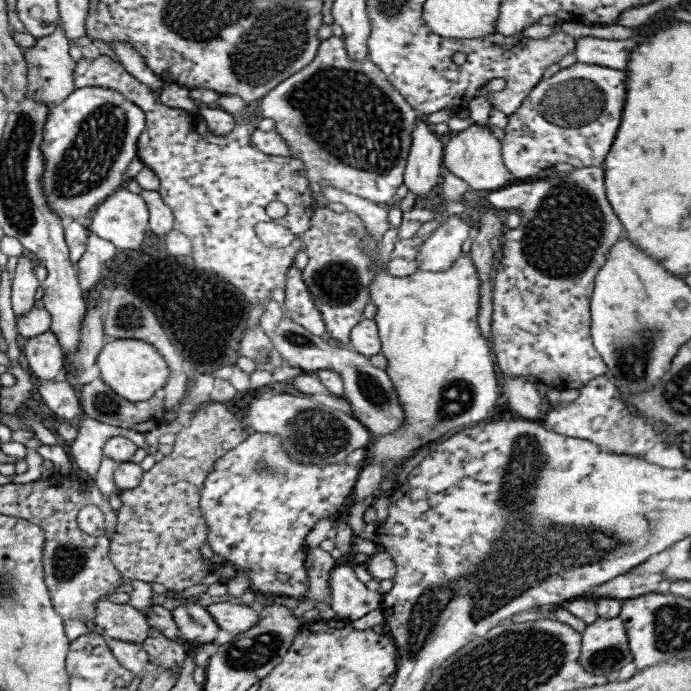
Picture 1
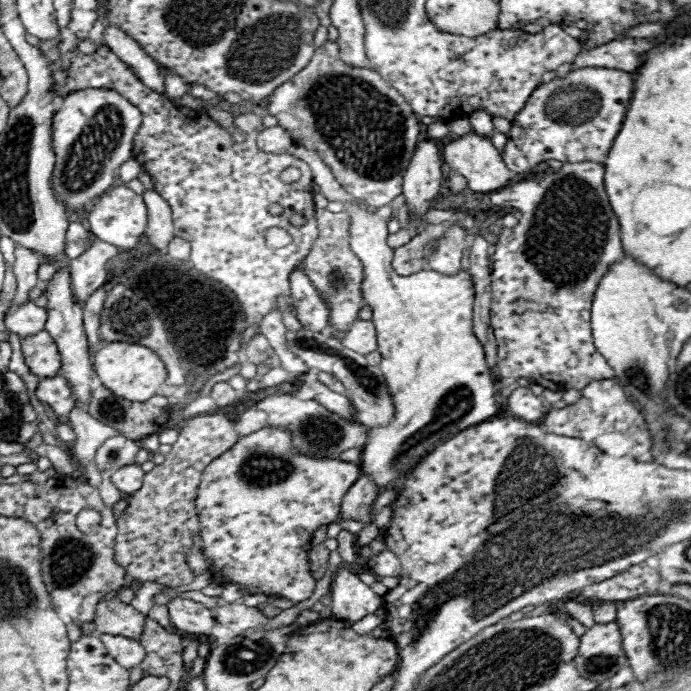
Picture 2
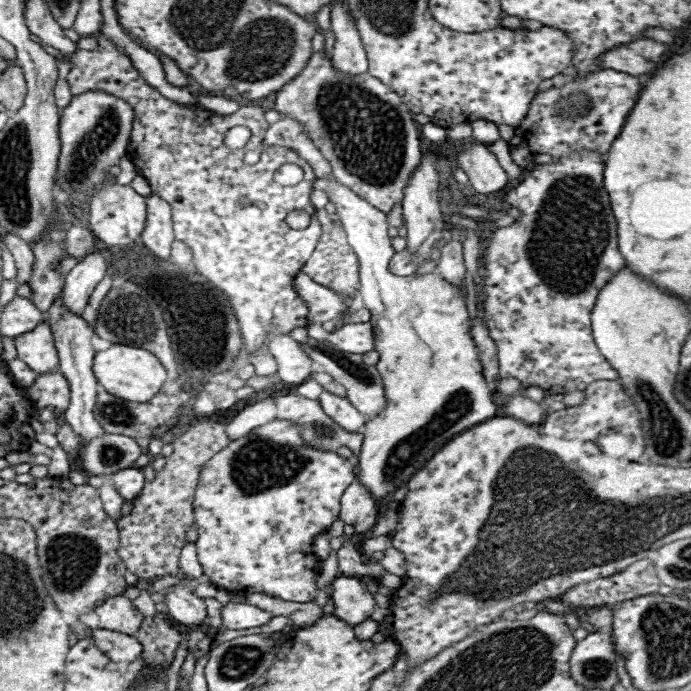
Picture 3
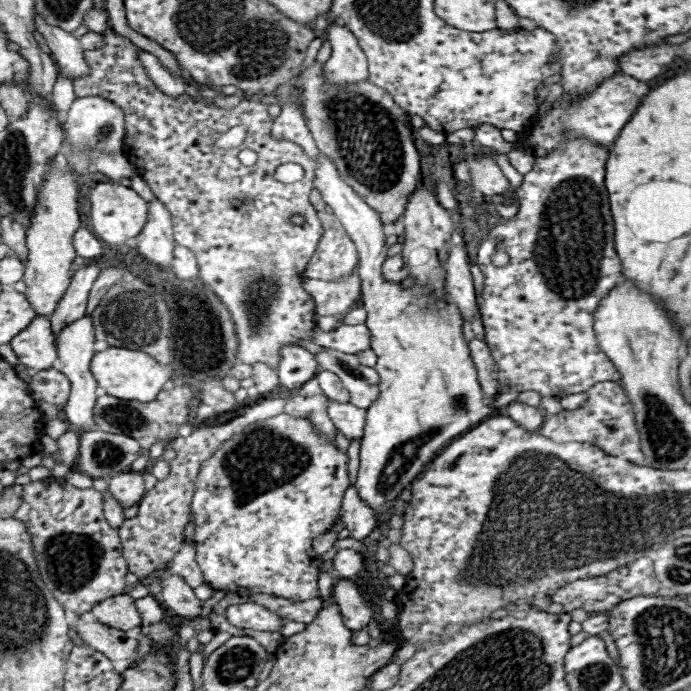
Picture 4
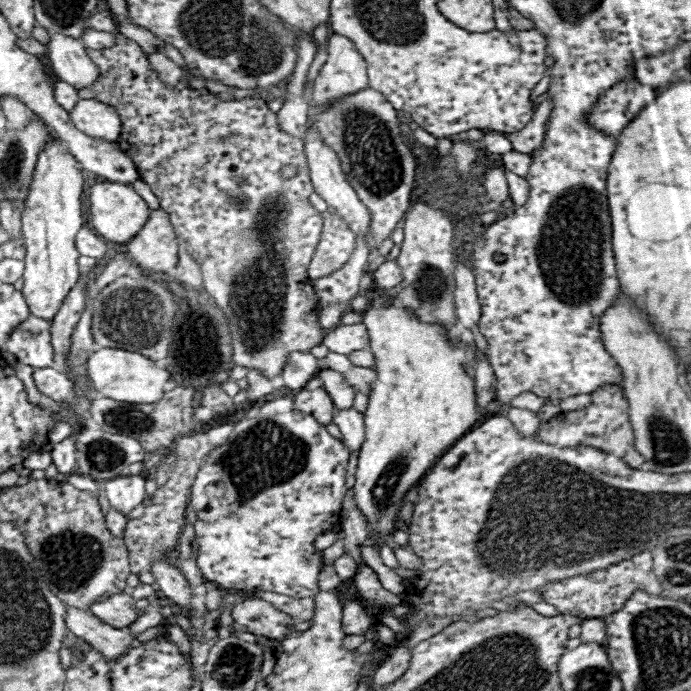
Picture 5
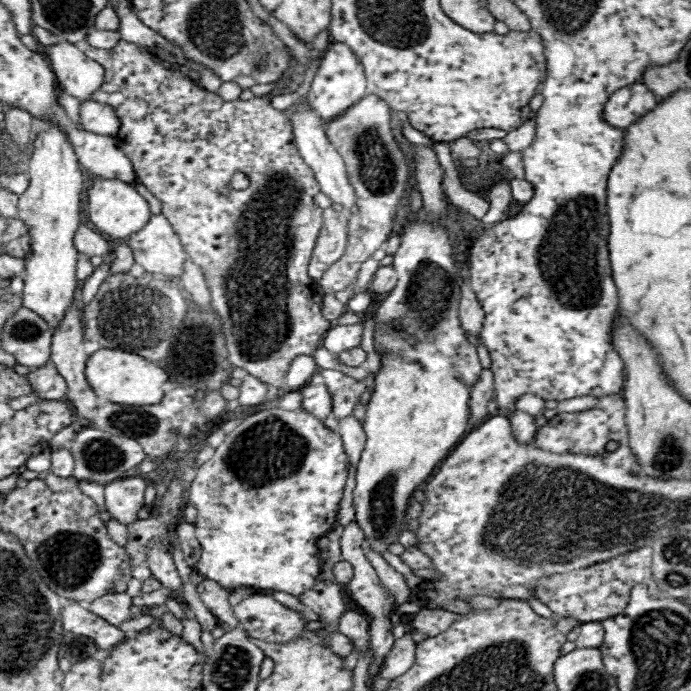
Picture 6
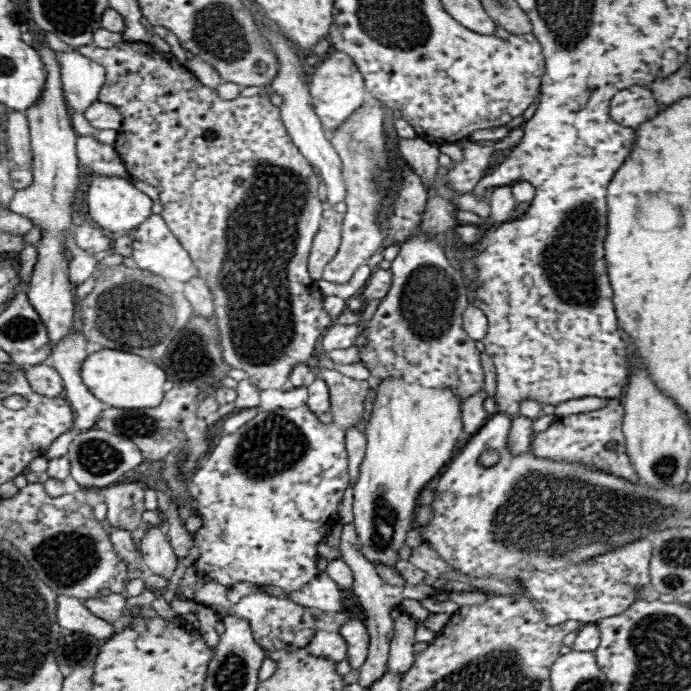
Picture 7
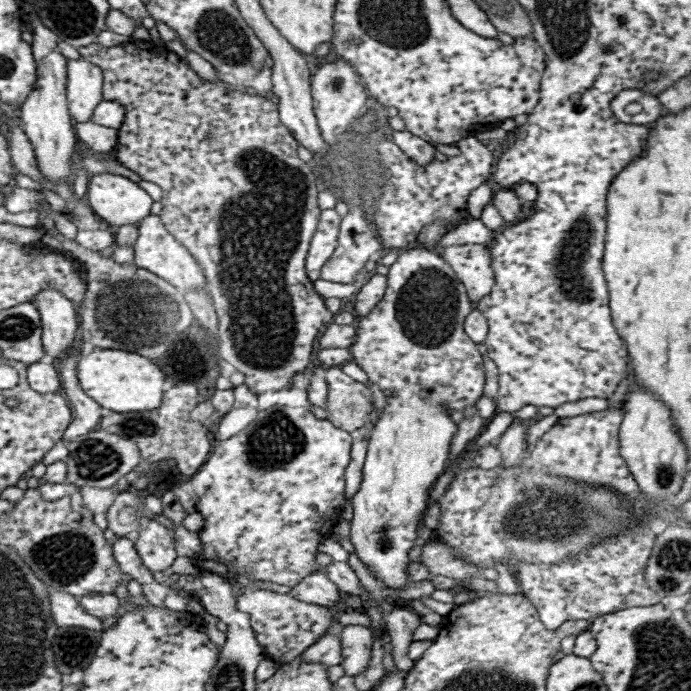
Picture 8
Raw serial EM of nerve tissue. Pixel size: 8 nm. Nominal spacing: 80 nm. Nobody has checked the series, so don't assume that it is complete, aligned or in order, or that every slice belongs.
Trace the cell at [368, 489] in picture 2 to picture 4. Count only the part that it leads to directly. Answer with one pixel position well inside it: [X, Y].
[357, 517]

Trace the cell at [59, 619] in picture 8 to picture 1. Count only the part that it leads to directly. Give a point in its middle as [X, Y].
[132, 656]

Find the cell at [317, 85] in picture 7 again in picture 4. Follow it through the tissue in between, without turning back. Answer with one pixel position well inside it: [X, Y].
[347, 66]

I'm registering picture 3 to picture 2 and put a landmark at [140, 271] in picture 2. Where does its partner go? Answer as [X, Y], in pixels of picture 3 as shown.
[140, 271]

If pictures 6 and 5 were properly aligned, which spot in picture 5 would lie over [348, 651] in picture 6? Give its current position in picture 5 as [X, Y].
[348, 651]

